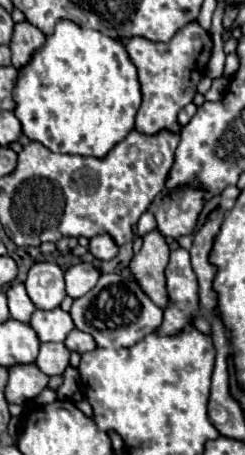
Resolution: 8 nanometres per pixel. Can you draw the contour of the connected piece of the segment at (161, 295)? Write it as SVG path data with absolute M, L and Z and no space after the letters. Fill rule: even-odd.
M153 229L147 235L143 235L143 247L131 261L131 271L137 283L141 283L141 289L161 309L169 305L169 295L163 275L167 259L169 259L169 247L165 243L165 237L157 229Z

